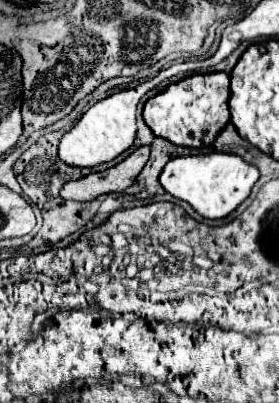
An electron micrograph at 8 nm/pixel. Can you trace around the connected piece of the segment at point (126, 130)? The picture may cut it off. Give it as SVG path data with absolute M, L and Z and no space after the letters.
M174 64L172 68L160 72L160 76L156 76L154 80L148 80L136 88L126 88L120 90L112 96L106 96L104 100L98 100L96 104L92 104L82 118L60 138L58 144L58 158L68 164L68 166L80 166L80 168L92 168L104 162L114 160L116 156L120 156L122 152L126 152L132 144L134 144L134 136L136 136L136 108L140 98L152 90L160 80L176 76L178 72L188 72L192 64Z

